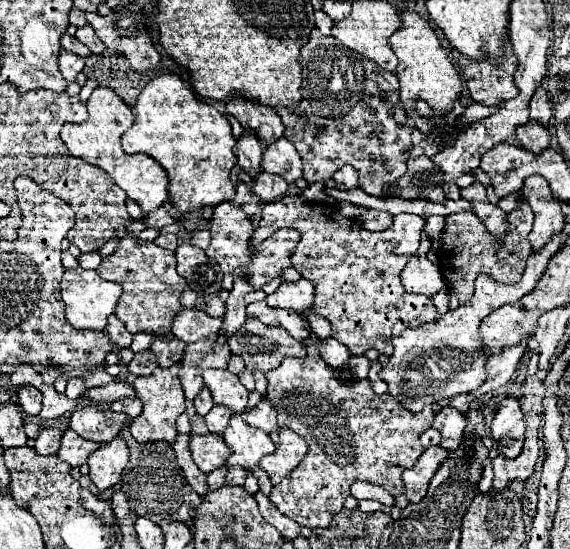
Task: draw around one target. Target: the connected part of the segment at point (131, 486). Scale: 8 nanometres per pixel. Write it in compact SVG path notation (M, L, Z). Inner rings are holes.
M125 426L121 438L127 442L131 458L123 470L123 480L119 486L125 490L129 506L133 506L133 512L149 518L155 524L161 520L193 520L195 510L201 504L201 496L193 492L189 482L181 474L177 458L173 458L173 446L167 442L155 442L153 446L137 446L137 442L133 442L133 436L129 434L129 426Z

